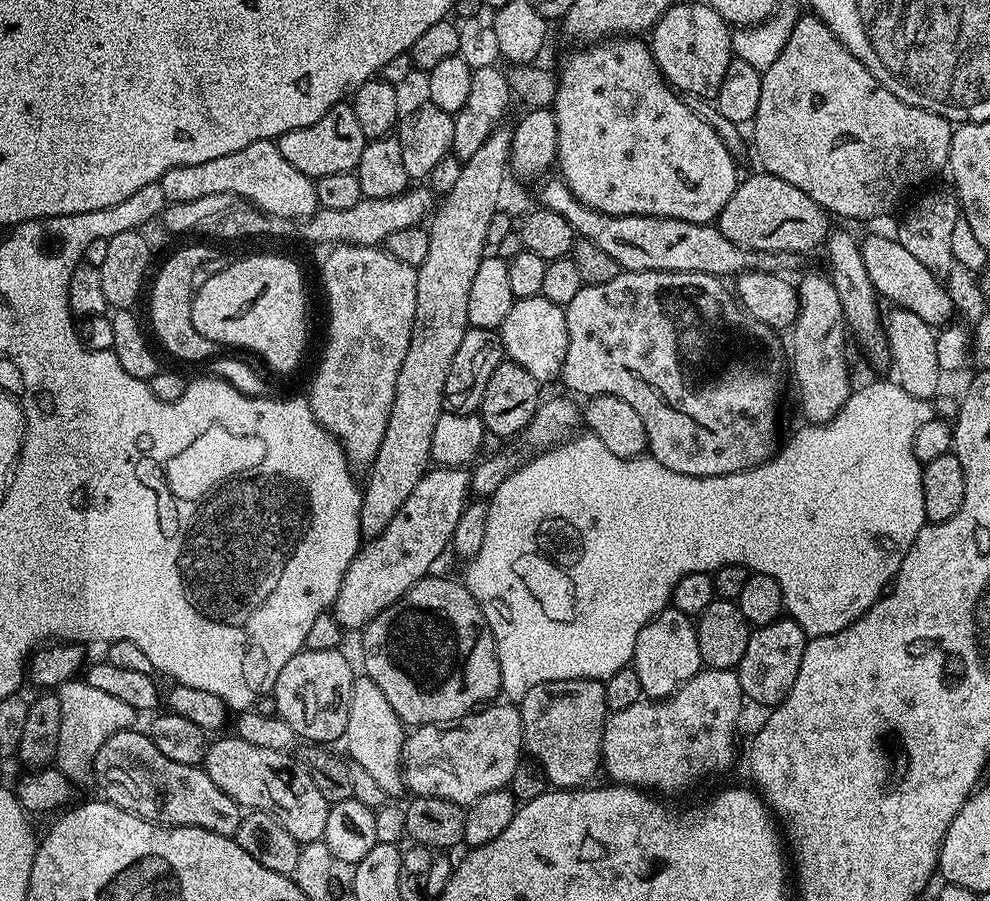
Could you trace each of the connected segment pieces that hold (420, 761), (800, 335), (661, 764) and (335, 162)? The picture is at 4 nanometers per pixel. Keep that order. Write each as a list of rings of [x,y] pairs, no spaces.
[[[512,702],[493,703],[491,706],[473,710],[460,720],[451,724],[421,724],[416,732],[407,737],[404,742],[404,782],[407,791],[413,797],[437,796],[461,806],[476,804],[491,792],[498,792],[509,787],[514,772],[522,763],[522,753],[525,751],[524,731],[519,707]]]
[[[812,272],[804,276],[796,288],[799,308],[796,311],[796,321],[792,323],[792,372],[796,375],[796,388],[800,391],[800,408],[804,411],[804,420],[810,424],[825,424],[842,410],[848,397],[854,391],[854,383],[848,377],[848,366],[844,362],[844,336],[846,340],[846,325],[842,302],[838,302],[838,290],[834,290],[831,279],[827,275],[819,276]]]
[[[705,667],[672,696],[662,700],[641,698],[626,710],[611,713],[600,743],[607,779],[657,793],[680,792],[707,772],[722,771],[732,760],[736,723],[744,704],[746,697],[733,669]]]
[[[351,103],[336,104],[318,122],[310,122],[310,126],[302,126],[298,130],[290,130],[282,134],[275,141],[282,158],[294,166],[294,170],[302,170],[302,174],[311,176],[325,176],[326,174],[342,174],[353,171],[362,158],[365,138],[362,126],[358,126],[358,114],[354,114]]]

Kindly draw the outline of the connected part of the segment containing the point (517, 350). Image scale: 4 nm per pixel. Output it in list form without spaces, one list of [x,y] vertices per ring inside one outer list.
[[[542,294],[534,298],[516,300],[510,314],[506,314],[506,322],[502,322],[498,331],[507,359],[522,366],[522,370],[526,370],[541,382],[552,379],[555,381],[559,377],[568,349],[566,314],[561,305],[550,302],[550,298]]]

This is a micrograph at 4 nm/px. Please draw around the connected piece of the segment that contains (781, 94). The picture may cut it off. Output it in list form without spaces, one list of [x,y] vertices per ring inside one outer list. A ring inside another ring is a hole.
[[[801,15],[797,19],[794,30],[790,30],[786,46],[782,46],[782,54],[778,54],[778,58],[774,58],[774,62],[770,62],[770,66],[763,69],[762,94],[758,98],[756,118],[750,125],[752,131],[750,140],[752,144],[756,143],[756,156],[760,159],[759,167],[763,171],[782,178],[782,182],[790,182],[790,186],[798,186],[798,190],[810,194],[810,198],[814,198],[814,202],[818,202],[818,206],[822,206],[825,212],[833,217],[845,216],[848,220],[868,220],[871,216],[878,215],[880,211],[890,211],[899,202],[907,184],[920,184],[923,180],[930,179],[939,168],[943,169],[947,165],[953,125],[938,114],[927,112],[918,106],[910,106],[902,102],[902,98],[894,98],[894,94],[890,94],[890,90],[886,90],[877,82],[874,74],[870,74],[870,70],[866,70],[866,66],[862,66],[862,62],[858,62],[858,58],[854,58],[850,50],[846,50],[844,43],[817,16],[807,15]]]

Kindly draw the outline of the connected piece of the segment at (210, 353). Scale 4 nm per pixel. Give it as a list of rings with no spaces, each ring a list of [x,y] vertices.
[[[192,244],[189,248],[180,248],[160,269],[155,272],[150,280],[152,293],[148,296],[148,316],[152,319],[151,335],[156,335],[155,343],[165,348],[176,360],[189,360],[192,364],[211,361],[217,355],[218,346],[210,338],[198,334],[194,330],[192,317],[192,297],[194,291],[190,284],[193,271],[206,259],[214,258],[218,254],[216,248],[207,248],[204,244]]]

